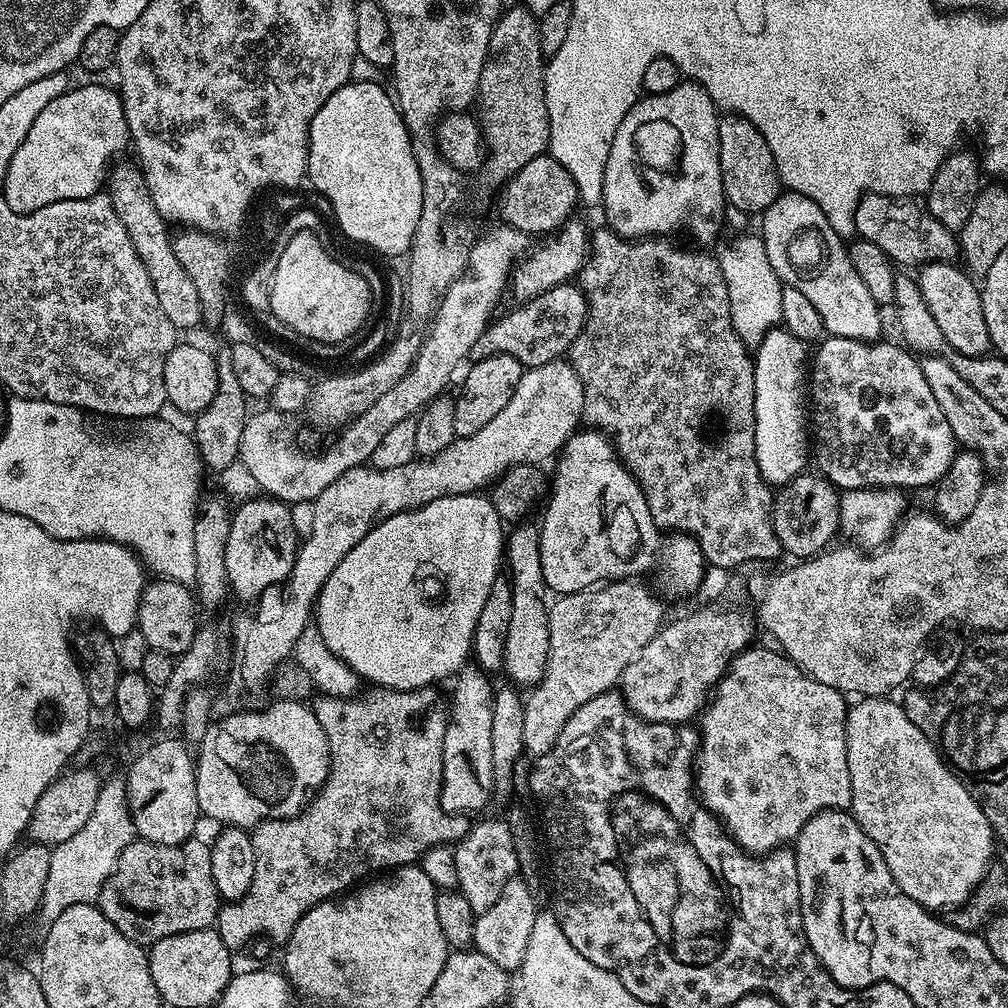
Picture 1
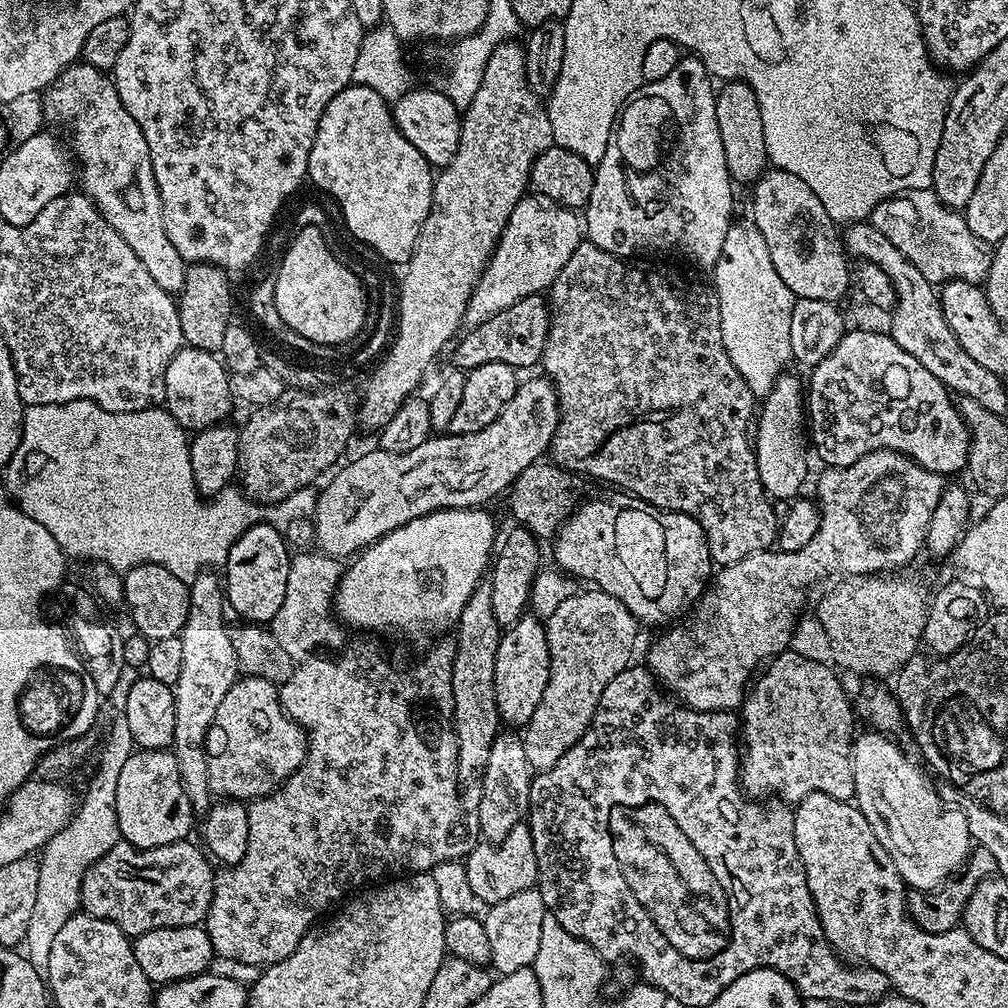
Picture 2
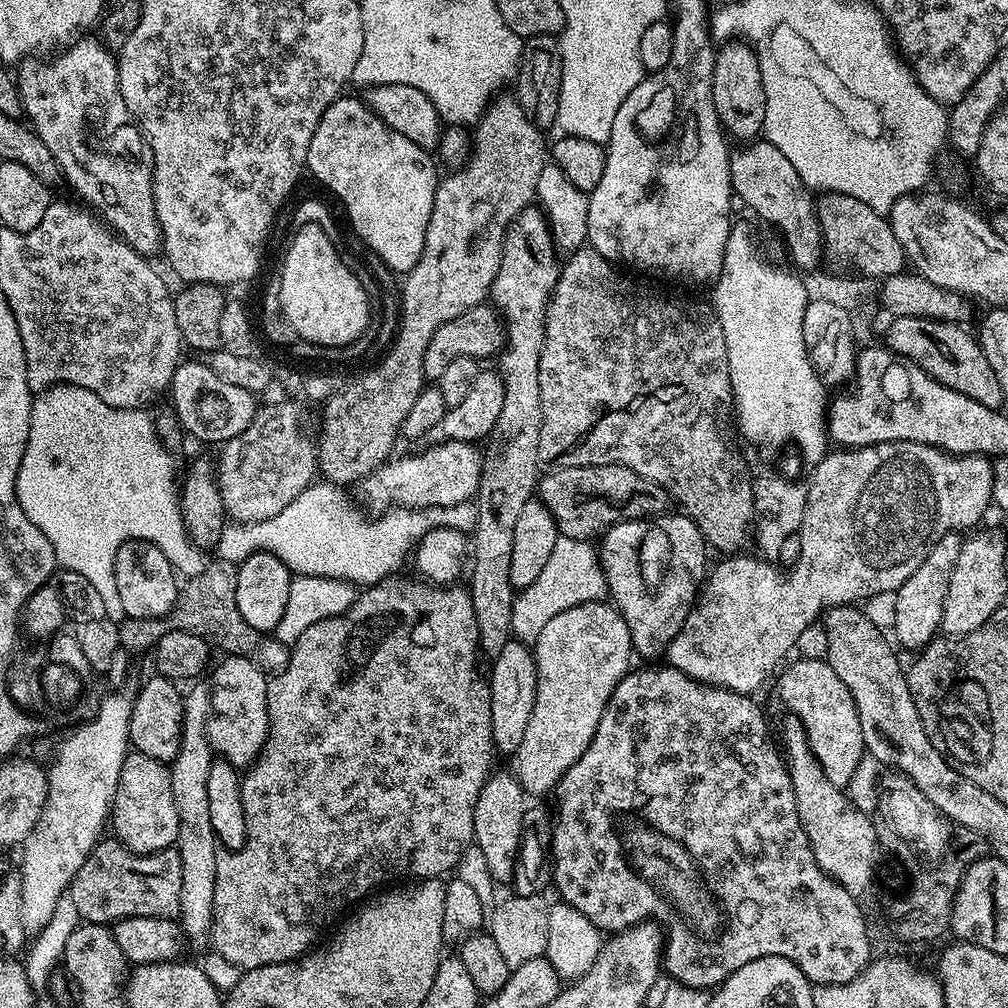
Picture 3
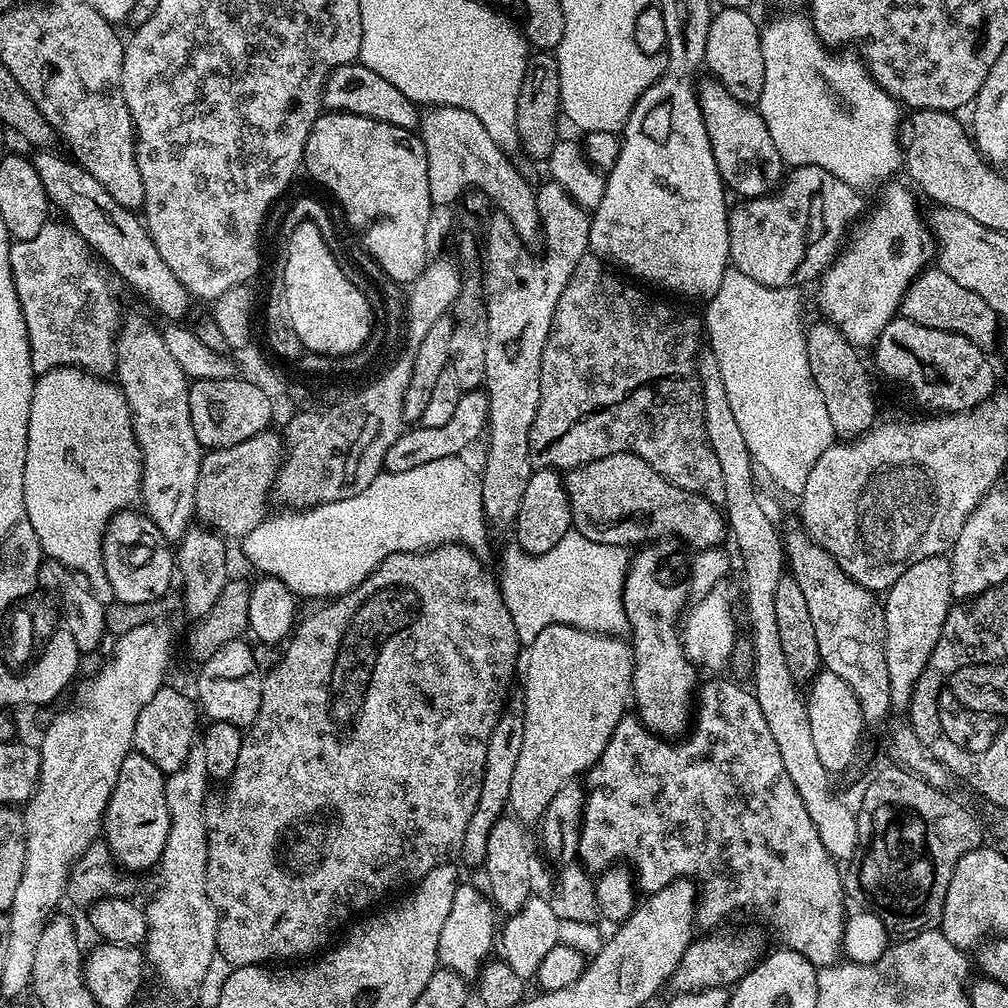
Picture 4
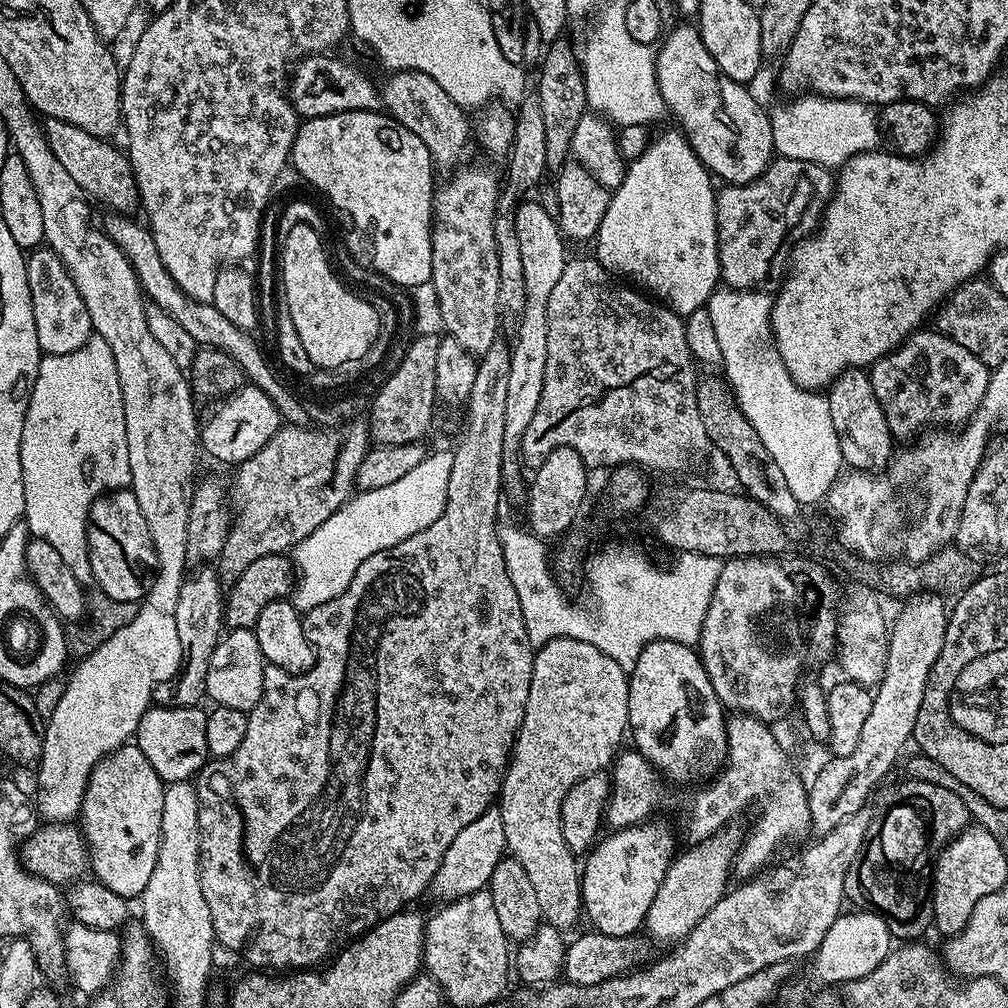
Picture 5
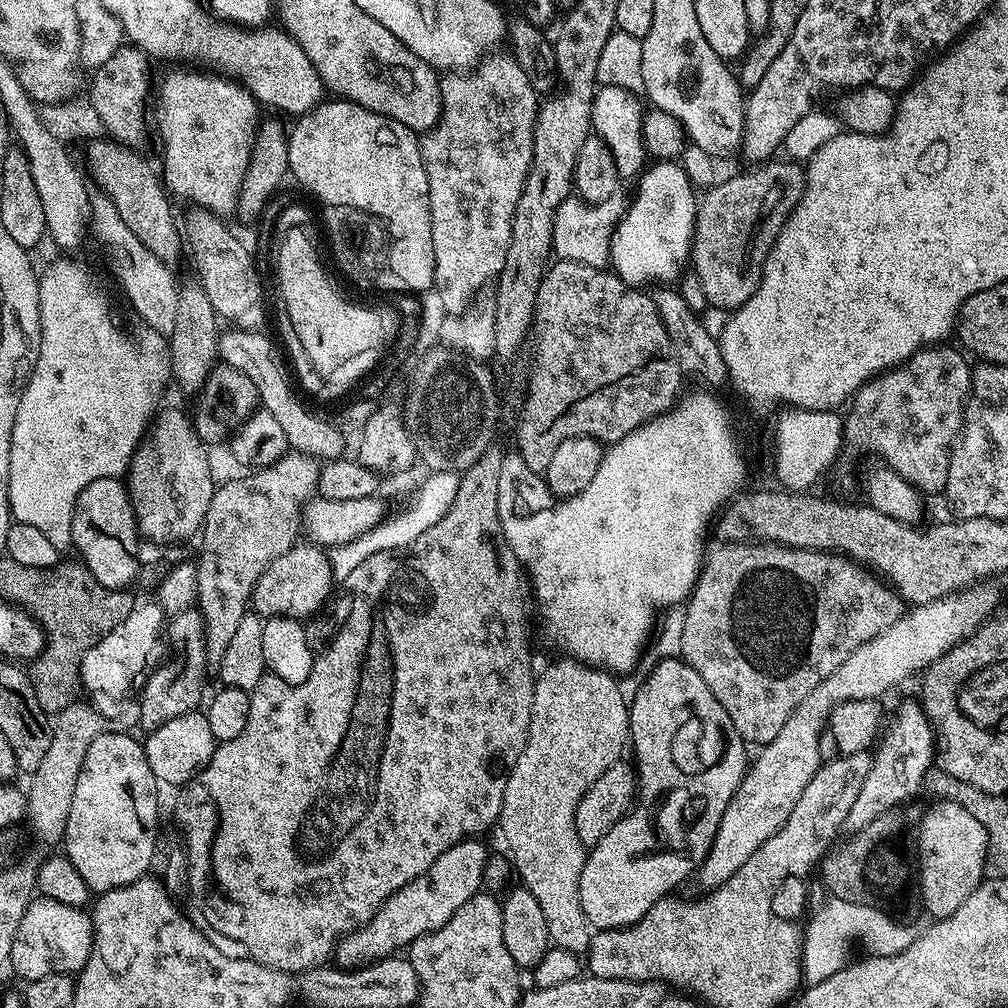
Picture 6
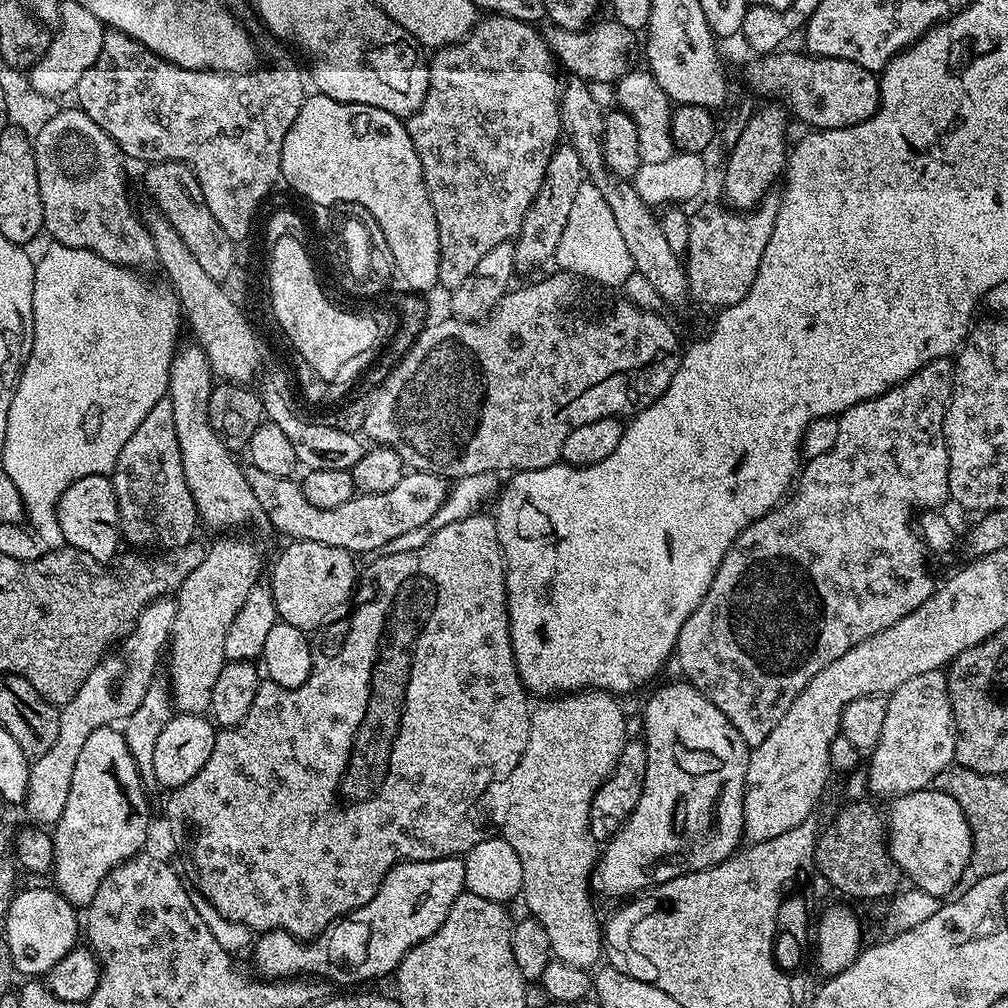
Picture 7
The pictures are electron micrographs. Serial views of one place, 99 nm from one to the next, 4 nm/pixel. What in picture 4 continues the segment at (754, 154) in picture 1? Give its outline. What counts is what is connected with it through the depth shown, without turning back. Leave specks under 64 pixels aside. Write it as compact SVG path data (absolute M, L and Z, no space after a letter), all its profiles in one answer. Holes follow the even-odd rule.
M721 7L710 22L710 34L706 38L704 64L709 68L711 79L716 80L743 104L761 103L764 95L766 66L760 45L761 25L752 21L751 11L743 8Z

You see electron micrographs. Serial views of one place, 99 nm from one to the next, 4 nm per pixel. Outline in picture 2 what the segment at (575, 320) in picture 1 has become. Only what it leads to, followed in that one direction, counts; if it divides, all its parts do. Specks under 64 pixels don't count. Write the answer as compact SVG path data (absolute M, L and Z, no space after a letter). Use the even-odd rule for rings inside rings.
M543 295L522 298L514 306L494 314L489 320L468 328L464 332L465 336L461 335L455 341L451 349L452 360L460 370L477 368L486 362L506 362L517 370L532 368L535 364L537 367L544 355L544 339L548 336L549 319L550 308Z

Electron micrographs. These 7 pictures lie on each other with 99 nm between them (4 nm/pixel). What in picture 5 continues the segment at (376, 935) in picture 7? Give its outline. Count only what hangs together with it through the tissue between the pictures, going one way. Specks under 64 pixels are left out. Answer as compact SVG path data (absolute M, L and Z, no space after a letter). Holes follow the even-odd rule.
M493 806L483 812L466 830L458 833L458 838L450 842L450 850L446 850L440 868L434 874L430 885L431 895L448 896L449 901L461 900L475 892L483 892L489 887L494 868L506 856L506 826L502 823L499 807Z

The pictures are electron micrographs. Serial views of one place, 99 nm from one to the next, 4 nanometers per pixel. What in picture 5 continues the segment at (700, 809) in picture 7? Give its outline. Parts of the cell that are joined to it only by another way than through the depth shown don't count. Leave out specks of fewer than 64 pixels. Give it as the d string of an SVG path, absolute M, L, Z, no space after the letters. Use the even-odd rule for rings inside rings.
M656 640L650 642L642 654L638 656L637 664L631 670L628 677L628 726L630 740L633 740L635 751L640 752L650 761L669 781L692 780L695 776L708 778L723 765L724 757L728 755L728 725L726 723L726 709L721 704L718 694L714 694L714 686L704 669L704 663L700 660L699 651L695 647L680 645L678 642L668 640ZM656 822L609 831L609 836L605 835L587 853L588 862L585 865L583 863L580 876L580 896L584 900L583 913L592 922L591 927L595 931L611 936L631 936L639 933L639 928L641 931L650 910L650 902L654 902L654 894L658 894L658 886L662 886L662 878L666 878L666 870L678 852L671 830L664 824L652 823Z

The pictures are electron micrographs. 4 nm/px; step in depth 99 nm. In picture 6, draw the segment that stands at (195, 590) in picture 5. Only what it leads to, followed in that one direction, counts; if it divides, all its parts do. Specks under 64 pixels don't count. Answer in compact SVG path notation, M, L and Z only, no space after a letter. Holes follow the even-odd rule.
M190 607L182 613L173 615L167 621L166 636L169 641L172 639L176 643L176 653L173 654L172 661L169 664L161 663L153 667L139 689L141 692L138 724L141 724L144 730L157 728L166 722L171 722L173 718L199 709L205 699L204 671L209 671L210 665L208 651L204 645L204 619L200 611Z

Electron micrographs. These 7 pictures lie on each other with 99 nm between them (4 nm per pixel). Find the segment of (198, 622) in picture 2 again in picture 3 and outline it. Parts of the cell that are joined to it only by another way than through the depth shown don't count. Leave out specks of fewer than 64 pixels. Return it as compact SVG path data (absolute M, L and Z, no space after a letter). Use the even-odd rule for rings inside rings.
M193 683L189 692L183 693L184 717L182 718L182 738L178 754L170 762L170 786L174 790L174 806L178 806L178 834L174 845L182 862L182 896L178 925L185 941L192 940L196 948L207 945L212 930L212 907L214 906L215 858L218 853L214 826L210 826L210 801L206 795L206 777L210 775L210 766L214 753L208 741L208 722L212 715L212 694L207 683Z

